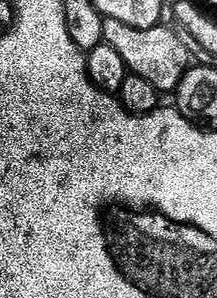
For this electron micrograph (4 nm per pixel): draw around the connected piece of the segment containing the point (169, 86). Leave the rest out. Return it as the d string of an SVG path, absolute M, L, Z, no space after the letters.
M105 18L103 22L103 38L107 46L113 47L123 62L127 62L130 73L144 78L163 94L176 93L179 82L189 73L191 61L187 54L187 46L183 46L180 35L166 26L156 28L140 28L127 26L127 22L119 22L115 18Z

